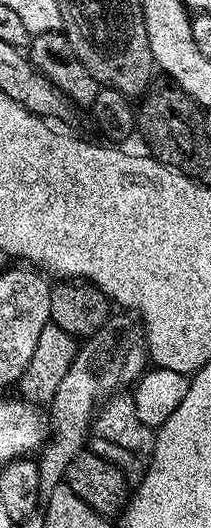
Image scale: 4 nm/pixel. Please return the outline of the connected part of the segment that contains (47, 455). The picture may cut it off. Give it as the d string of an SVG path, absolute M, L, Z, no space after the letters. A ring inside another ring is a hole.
M110 313L100 328L80 343L67 376L63 376L52 402L48 403L47 418L51 423L51 433L36 459L42 495L48 496L64 483L71 460L75 460L75 456L86 449L90 426L102 403L124 391L125 385L128 387L136 383L147 369L145 332L142 323L130 314Z

